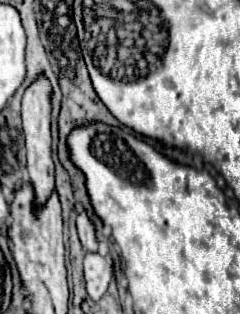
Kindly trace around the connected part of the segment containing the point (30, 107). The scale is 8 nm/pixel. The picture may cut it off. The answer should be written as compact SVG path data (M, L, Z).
M39 77L23 95L23 135L27 141L27 171L29 171L29 183L33 185L35 199L33 207L41 209L49 195L55 191L55 177L53 177L53 159L51 159L51 85L45 77Z

